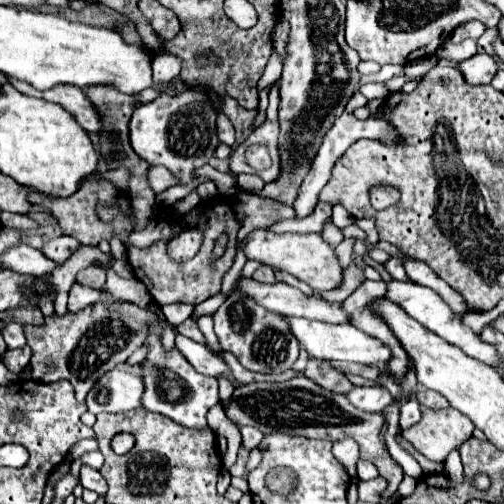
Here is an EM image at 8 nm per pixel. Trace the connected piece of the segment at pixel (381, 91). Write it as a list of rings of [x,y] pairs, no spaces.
[[[363,84],[359,88],[359,92],[367,98],[367,100],[373,100],[373,98],[385,98],[389,92],[383,84]]]

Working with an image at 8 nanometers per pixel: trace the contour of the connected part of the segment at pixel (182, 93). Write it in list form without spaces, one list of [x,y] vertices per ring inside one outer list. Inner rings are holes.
[[[173,78],[179,94],[159,94],[153,102],[135,108],[129,122],[129,138],[135,154],[149,164],[165,166],[179,182],[189,184],[195,180],[195,170],[207,164],[219,146],[215,106],[207,102],[203,90],[191,90],[181,78]]]

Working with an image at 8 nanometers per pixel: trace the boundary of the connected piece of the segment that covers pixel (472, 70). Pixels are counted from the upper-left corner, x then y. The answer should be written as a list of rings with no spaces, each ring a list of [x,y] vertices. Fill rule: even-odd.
[[[475,54],[475,56],[459,62],[457,68],[461,70],[465,82],[471,86],[491,84],[491,78],[497,72],[497,64],[489,54]]]

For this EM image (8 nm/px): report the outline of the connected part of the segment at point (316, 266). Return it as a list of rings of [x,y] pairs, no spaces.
[[[255,228],[239,248],[249,260],[257,260],[275,270],[283,270],[301,282],[309,284],[313,290],[333,290],[341,284],[341,266],[333,248],[321,238],[321,234],[275,234],[269,228]]]

